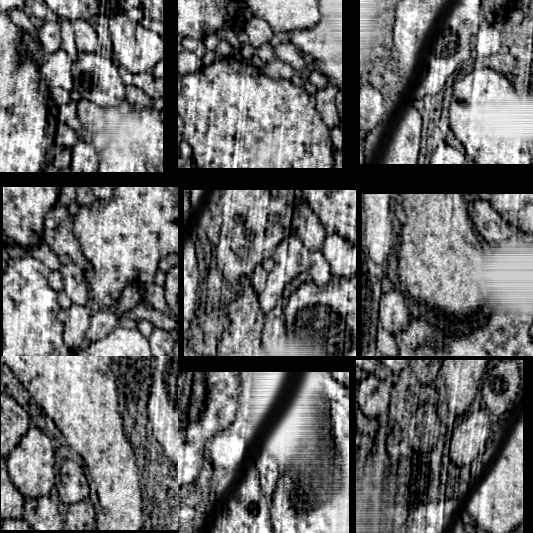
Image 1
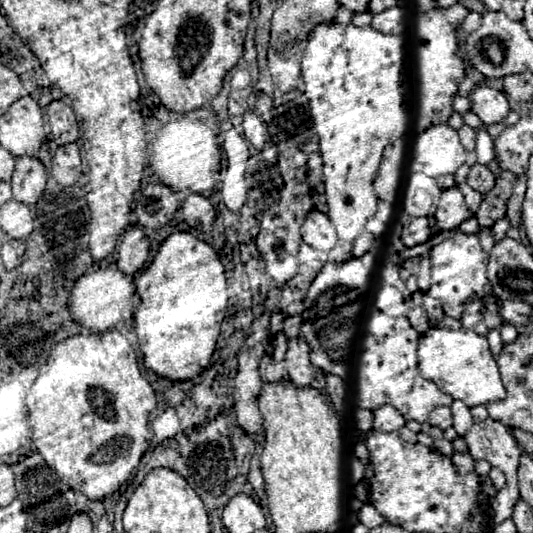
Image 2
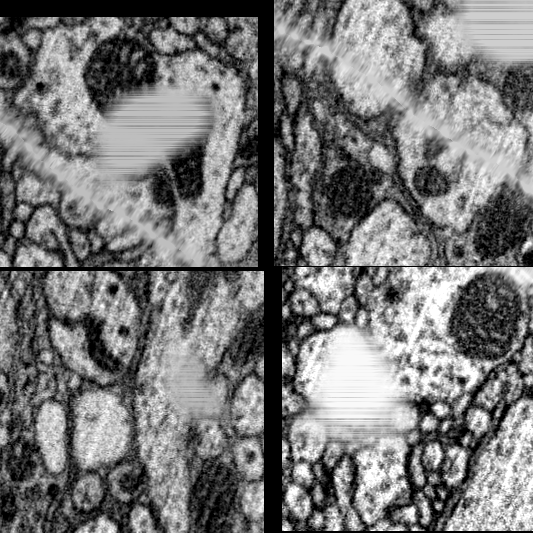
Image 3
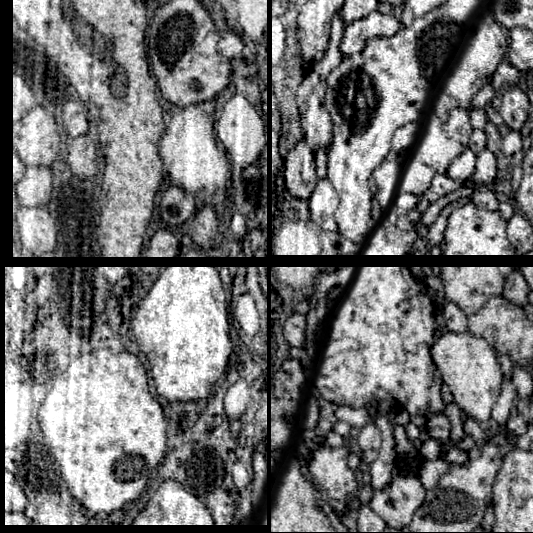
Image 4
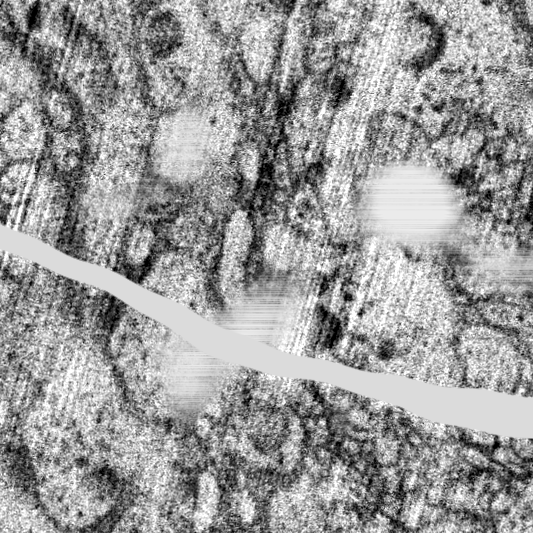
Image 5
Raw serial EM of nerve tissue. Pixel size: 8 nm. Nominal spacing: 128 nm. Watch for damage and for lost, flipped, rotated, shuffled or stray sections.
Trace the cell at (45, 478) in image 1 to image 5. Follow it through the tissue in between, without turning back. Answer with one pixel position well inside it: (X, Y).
(22, 135)

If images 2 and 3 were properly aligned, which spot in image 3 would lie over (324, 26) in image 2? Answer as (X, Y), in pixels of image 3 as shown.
(230, 44)

